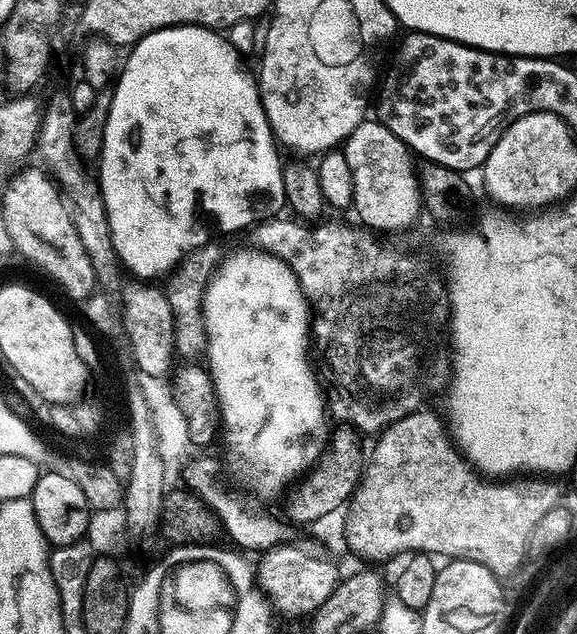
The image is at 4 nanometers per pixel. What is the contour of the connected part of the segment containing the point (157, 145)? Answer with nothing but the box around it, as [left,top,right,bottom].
[97,24,287,282]

